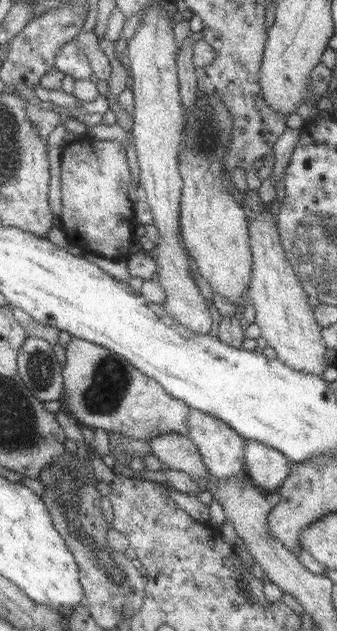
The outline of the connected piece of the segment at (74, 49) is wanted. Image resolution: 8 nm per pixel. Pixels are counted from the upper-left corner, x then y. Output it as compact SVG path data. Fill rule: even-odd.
M75 41L65 43L55 60L56 70L71 75L75 80L90 78L94 73L86 51Z

